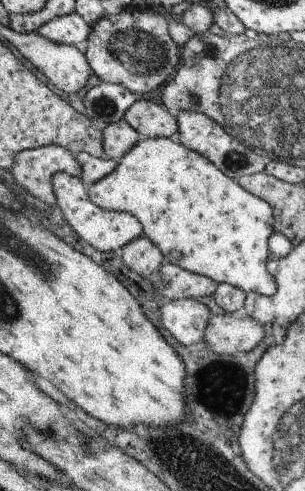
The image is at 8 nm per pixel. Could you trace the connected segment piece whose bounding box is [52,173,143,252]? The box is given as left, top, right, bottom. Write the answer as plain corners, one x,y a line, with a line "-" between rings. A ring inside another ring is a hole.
56,173
52,179
55,190
56,204
64,213
73,230
78,232
80,238
84,238
88,244
102,252
119,252
124,245
136,240
143,234
141,222
132,214
124,211
111,211
96,206
87,192
88,186
80,177
73,177
68,173

